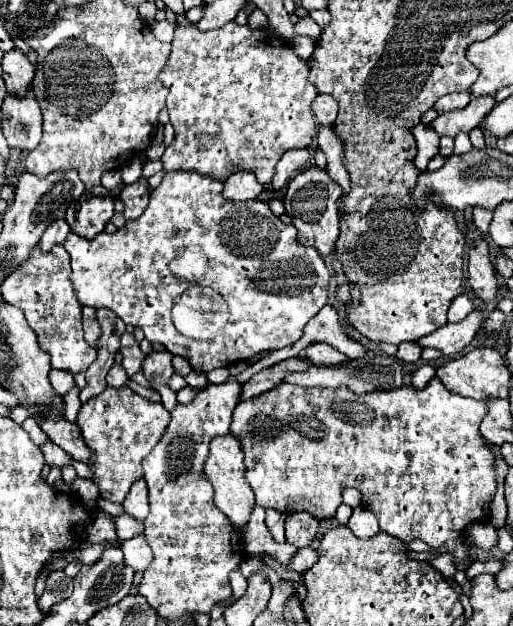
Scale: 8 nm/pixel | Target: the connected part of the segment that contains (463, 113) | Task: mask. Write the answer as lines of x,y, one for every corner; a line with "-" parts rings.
483,97
481,99
473,99
471,103
459,111
449,111
449,113
441,113
431,127
443,137
443,135
451,135
455,137
457,133
469,133
471,129
479,127
483,123
483,117
489,115
489,111
497,105
495,97

